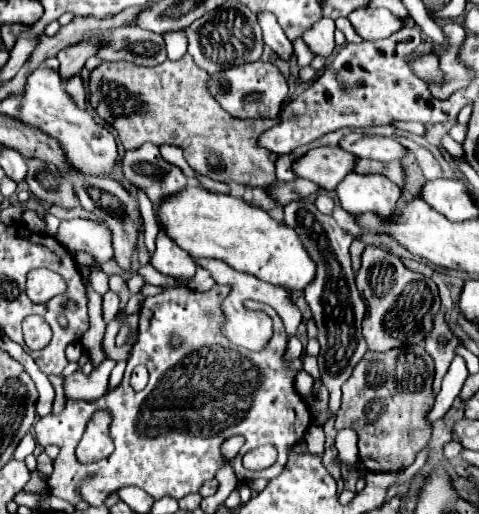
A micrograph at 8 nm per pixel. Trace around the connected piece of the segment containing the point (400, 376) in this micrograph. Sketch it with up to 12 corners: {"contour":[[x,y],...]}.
{"contour":[[421,344],[367,352],[335,428],[371,472],[427,446],[433,360]]}

